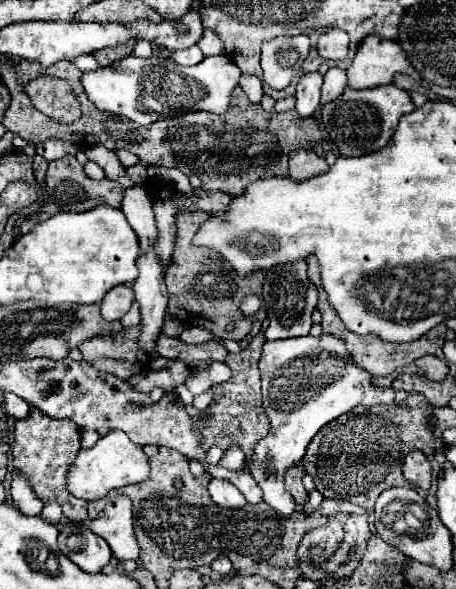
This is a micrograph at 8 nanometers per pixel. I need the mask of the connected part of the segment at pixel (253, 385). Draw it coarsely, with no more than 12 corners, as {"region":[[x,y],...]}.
{"region":[[258,332],[228,354],[232,378],[196,422],[204,452],[238,446],[250,464],[268,434]]}

